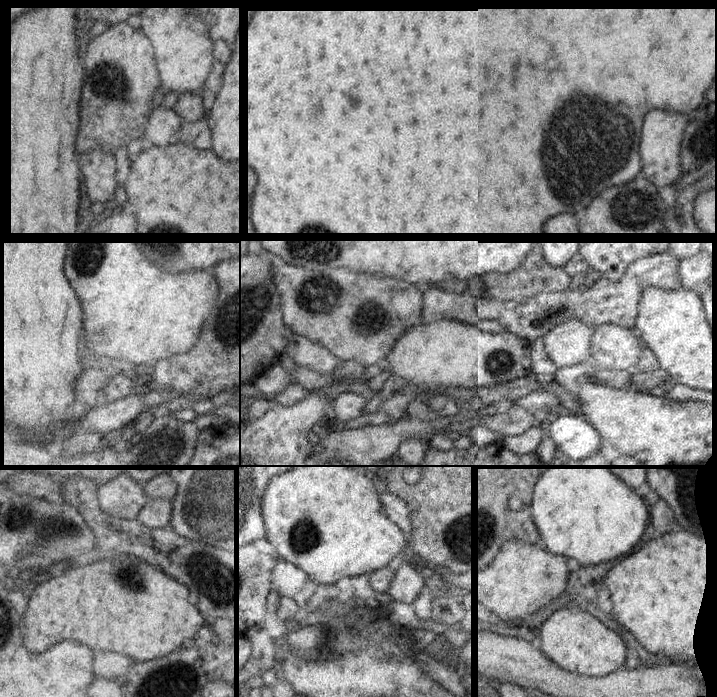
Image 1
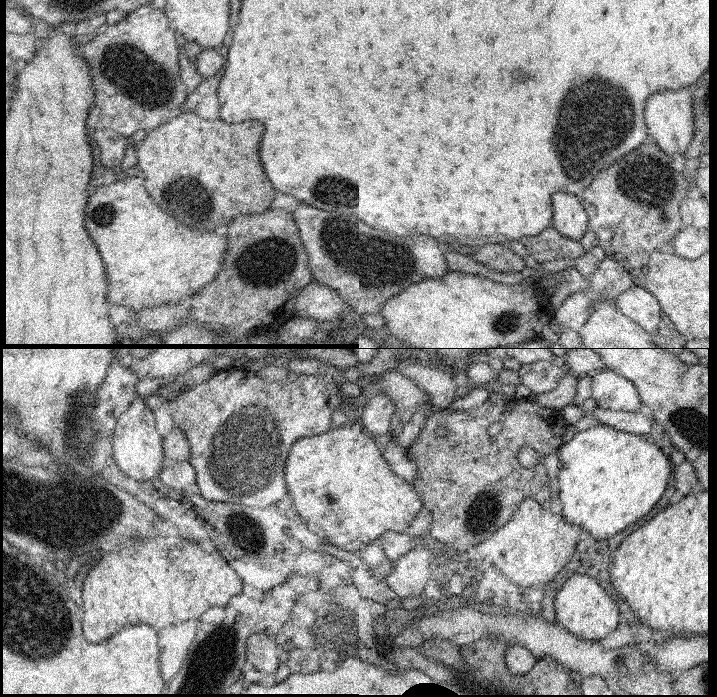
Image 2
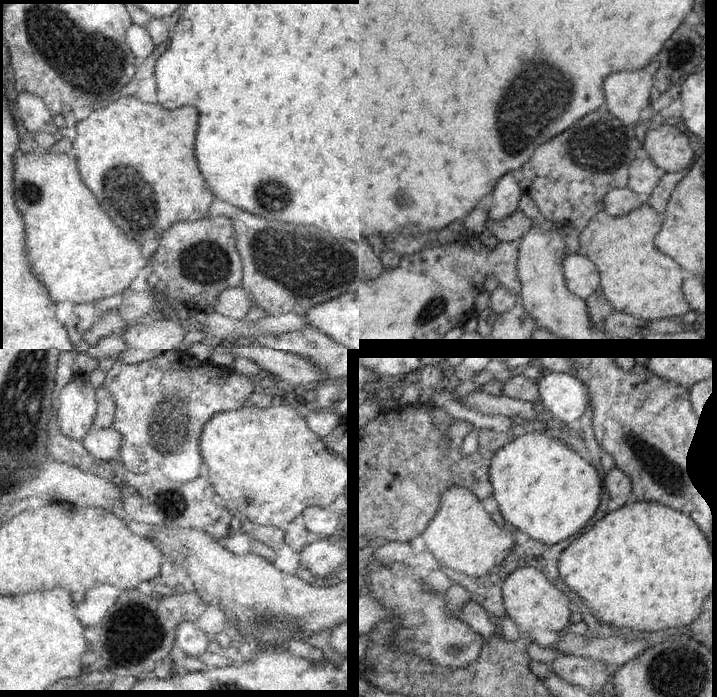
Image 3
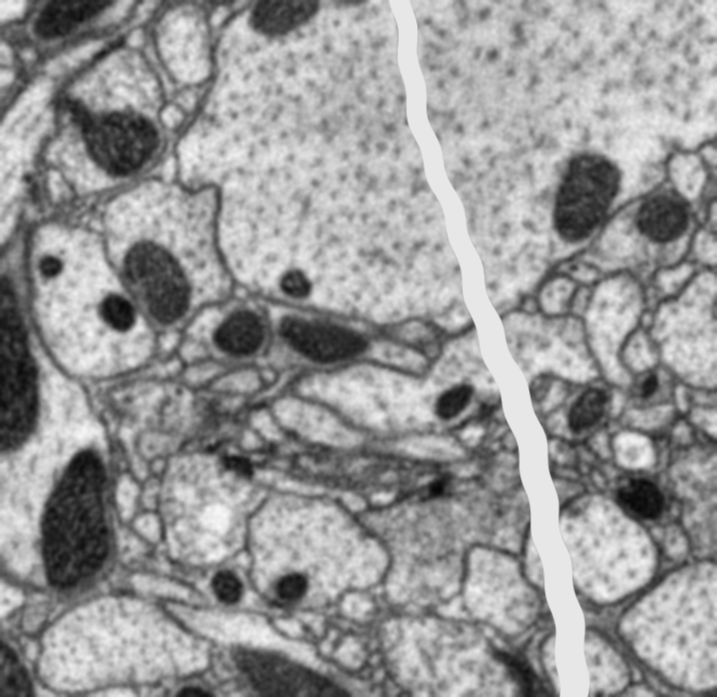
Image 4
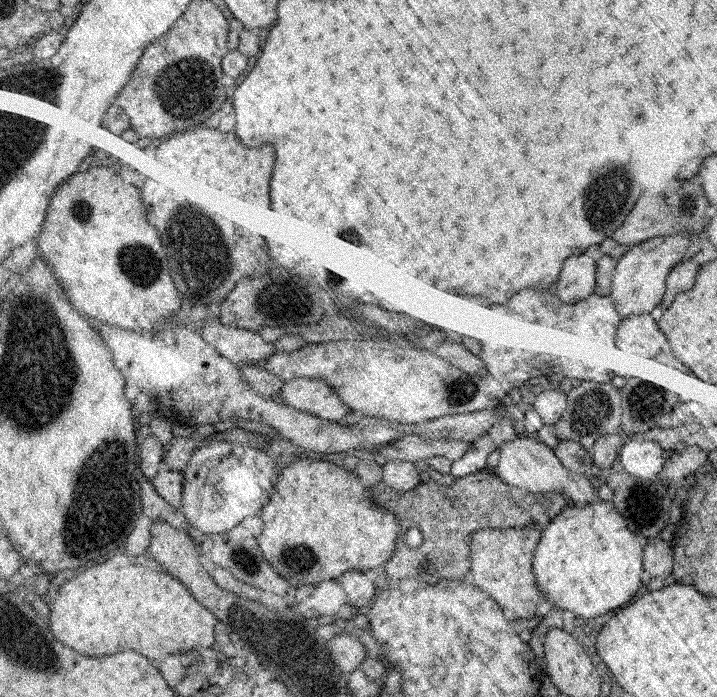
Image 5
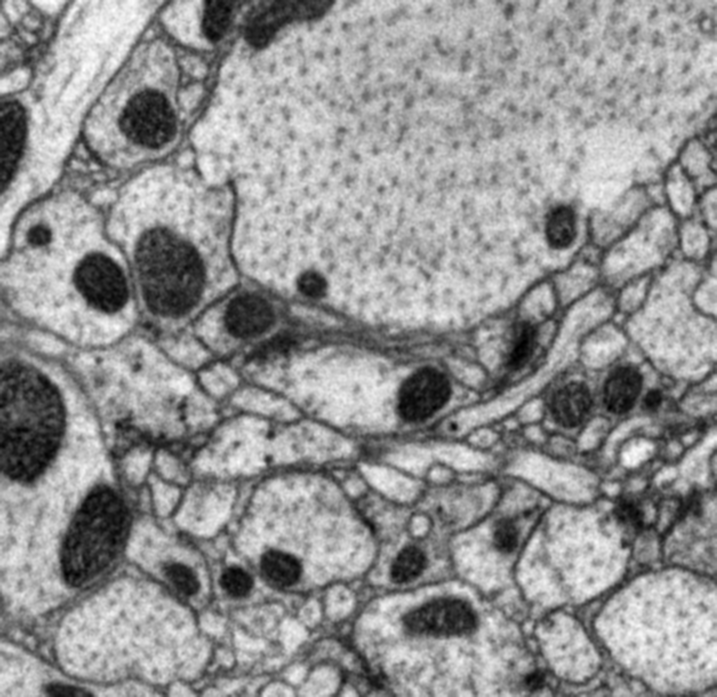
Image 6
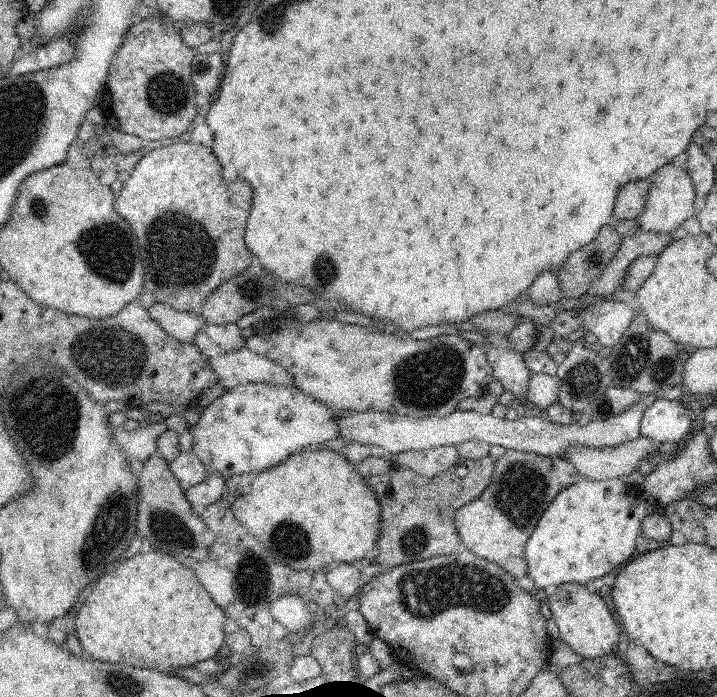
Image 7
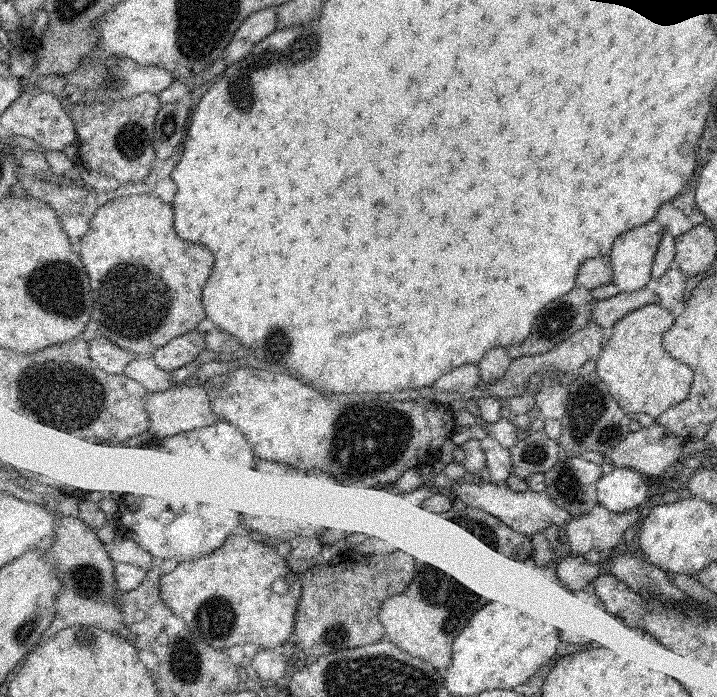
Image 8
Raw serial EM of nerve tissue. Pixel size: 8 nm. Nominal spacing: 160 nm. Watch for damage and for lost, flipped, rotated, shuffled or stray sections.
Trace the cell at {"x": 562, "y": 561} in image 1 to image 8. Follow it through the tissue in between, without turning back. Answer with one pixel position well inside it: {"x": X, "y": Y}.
{"x": 451, "y": 587}

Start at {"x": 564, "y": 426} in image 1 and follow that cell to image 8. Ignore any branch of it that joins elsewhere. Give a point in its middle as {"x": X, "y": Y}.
{"x": 618, "y": 491}

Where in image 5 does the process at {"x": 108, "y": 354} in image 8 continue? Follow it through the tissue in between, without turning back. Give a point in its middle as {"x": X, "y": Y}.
{"x": 240, "y": 347}

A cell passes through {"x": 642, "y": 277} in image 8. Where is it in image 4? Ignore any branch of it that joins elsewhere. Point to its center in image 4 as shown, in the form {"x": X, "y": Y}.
{"x": 615, "y": 312}

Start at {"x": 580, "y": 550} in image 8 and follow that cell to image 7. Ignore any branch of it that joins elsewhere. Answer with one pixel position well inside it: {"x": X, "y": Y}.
{"x": 607, "y": 464}

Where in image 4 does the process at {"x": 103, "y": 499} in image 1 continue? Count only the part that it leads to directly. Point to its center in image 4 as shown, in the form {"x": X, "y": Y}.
{"x": 129, "y": 491}

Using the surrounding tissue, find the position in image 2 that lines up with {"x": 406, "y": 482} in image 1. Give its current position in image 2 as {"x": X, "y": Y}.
{"x": 425, "y": 446}

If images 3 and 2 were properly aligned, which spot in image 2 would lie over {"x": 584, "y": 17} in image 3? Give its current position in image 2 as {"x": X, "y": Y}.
{"x": 632, "y": 49}

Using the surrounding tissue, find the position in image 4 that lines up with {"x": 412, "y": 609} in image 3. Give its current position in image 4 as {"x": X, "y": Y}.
{"x": 455, "y": 672}

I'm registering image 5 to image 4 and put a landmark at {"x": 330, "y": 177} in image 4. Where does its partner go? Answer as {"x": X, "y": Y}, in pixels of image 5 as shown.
{"x": 386, "y": 134}

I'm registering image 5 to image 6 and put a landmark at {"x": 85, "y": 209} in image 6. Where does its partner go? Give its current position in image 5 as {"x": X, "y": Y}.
{"x": 117, "y": 185}

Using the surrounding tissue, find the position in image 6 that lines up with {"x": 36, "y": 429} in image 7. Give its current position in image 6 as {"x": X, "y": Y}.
{"x": 17, "y": 455}

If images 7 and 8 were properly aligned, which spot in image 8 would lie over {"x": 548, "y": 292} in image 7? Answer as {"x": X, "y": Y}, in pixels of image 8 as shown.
{"x": 506, "y": 356}

